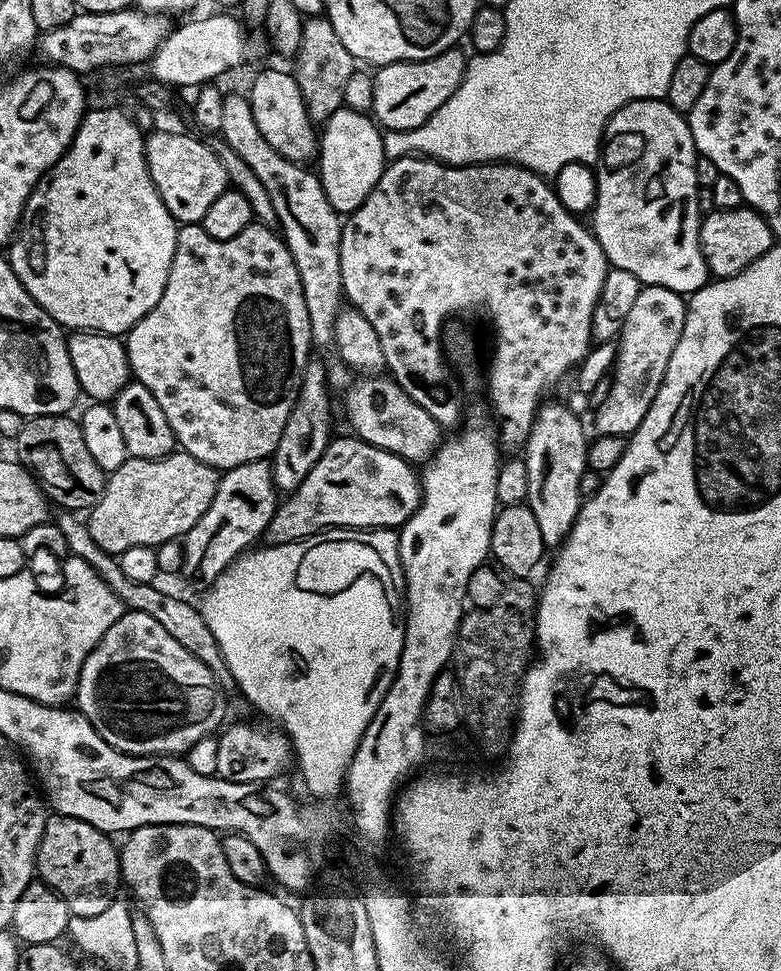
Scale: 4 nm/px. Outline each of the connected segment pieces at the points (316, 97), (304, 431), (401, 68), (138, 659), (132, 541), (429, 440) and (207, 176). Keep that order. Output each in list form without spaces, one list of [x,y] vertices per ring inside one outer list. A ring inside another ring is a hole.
[[[327,15],[309,16],[304,21],[302,42],[294,57],[294,75],[304,95],[304,104],[308,108],[308,117],[314,122],[323,122],[341,108],[344,102],[346,82],[350,74],[357,71],[358,62],[342,46],[342,38],[334,34],[334,26]]]
[[[316,358],[308,359],[302,374],[302,382],[298,386],[296,401],[290,410],[290,418],[286,418],[286,426],[282,426],[282,438],[278,438],[278,446],[273,450],[270,457],[272,477],[276,483],[277,493],[287,494],[298,490],[298,486],[302,486],[306,474],[310,474],[310,470],[314,470],[314,462],[318,462],[318,458],[322,458],[322,454],[328,449],[334,436],[332,433],[332,395],[334,392],[328,382],[328,370],[325,361],[322,362]]]
[[[459,47],[447,48],[432,60],[402,60],[399,64],[386,64],[380,73],[372,76],[374,82],[374,102],[370,109],[381,129],[393,132],[405,132],[422,126],[458,90],[464,77],[466,56]]]
[[[128,610],[118,622],[114,622],[114,626],[110,626],[110,630],[106,630],[95,650],[86,658],[80,681],[76,683],[74,700],[80,703],[77,704],[78,710],[112,748],[128,756],[170,756],[187,753],[194,742],[203,736],[212,736],[225,723],[220,696],[222,692],[214,674],[202,666],[186,646],[170,638],[150,614]]]
[[[175,450],[157,460],[138,457],[124,460],[122,466],[115,468],[107,477],[102,498],[87,513],[90,538],[109,554],[119,554],[134,546],[156,548],[171,540],[179,541],[198,522],[198,518],[210,510],[210,502],[214,502],[220,478],[221,473],[217,469],[206,466],[206,462],[198,462],[198,458],[183,450]]]
[[[362,376],[355,379],[344,392],[344,408],[357,439],[378,446],[388,453],[398,454],[411,464],[431,459],[442,442],[442,429],[428,411],[412,398],[391,377]],[[358,380],[358,381],[356,381]]]
[[[148,132],[144,138],[144,153],[150,178],[170,214],[180,224],[199,224],[206,210],[228,189],[228,175],[222,162],[207,143],[183,136],[180,132]]]

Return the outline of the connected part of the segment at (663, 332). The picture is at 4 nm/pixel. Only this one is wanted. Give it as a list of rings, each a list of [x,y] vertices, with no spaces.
[[[653,284],[639,290],[620,328],[620,345],[616,348],[616,365],[612,368],[608,393],[595,409],[595,431],[602,436],[627,438],[635,432],[642,418],[646,418],[646,410],[650,410],[670,366],[670,354],[674,354],[674,346],[678,346],[682,338],[682,326],[688,313],[685,297]]]

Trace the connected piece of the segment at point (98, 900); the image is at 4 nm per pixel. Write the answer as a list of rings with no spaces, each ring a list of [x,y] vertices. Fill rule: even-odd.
[[[49,815],[44,823],[44,833],[36,851],[36,872],[39,879],[50,885],[66,902],[69,913],[74,916],[101,914],[114,901],[116,887],[121,887],[120,854],[117,845],[111,844],[109,837],[100,832],[90,822],[82,822],[73,816]]]

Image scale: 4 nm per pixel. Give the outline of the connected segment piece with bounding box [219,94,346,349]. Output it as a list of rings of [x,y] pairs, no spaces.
[[[225,95],[219,135],[228,143],[230,150],[234,150],[250,170],[254,170],[258,182],[266,186],[266,194],[270,194],[270,202],[274,202],[276,224],[283,242],[294,258],[294,266],[298,266],[313,345],[317,349],[329,347],[334,338],[334,318],[338,318],[346,300],[340,269],[341,213],[330,206],[315,171],[307,172],[303,163],[287,160],[274,150],[274,146],[270,146],[270,142],[266,142],[266,138],[262,138],[262,130],[258,130],[258,122],[254,122],[252,103],[247,95]]]

